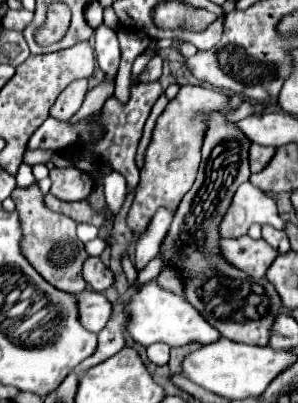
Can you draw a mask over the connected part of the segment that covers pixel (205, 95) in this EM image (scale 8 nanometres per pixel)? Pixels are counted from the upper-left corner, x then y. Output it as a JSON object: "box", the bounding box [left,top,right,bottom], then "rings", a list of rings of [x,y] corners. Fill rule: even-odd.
{"box":[127,84,231,236],"rings":[[[195,84],[181,86],[177,96],[169,100],[167,108],[161,112],[153,128],[153,136],[143,158],[139,186],[135,190],[131,210],[127,214],[127,226],[131,228],[133,234],[141,236],[149,228],[151,216],[155,216],[159,208],[175,210],[179,206],[181,198],[189,192],[191,184],[195,182],[195,174],[201,162],[199,148],[203,146],[203,136],[207,130],[209,114],[211,112],[225,114],[231,108],[229,102],[231,102],[229,96],[225,96],[223,92],[195,86]]]}

